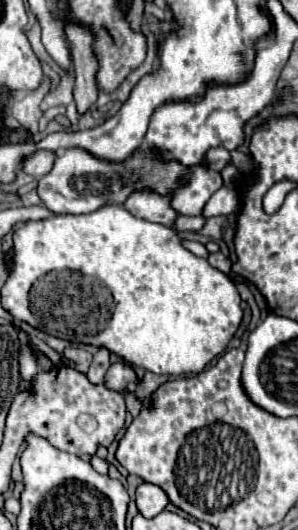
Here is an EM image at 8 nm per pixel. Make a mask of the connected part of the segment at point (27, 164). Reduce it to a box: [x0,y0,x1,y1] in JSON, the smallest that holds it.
[22,151,56,177]

